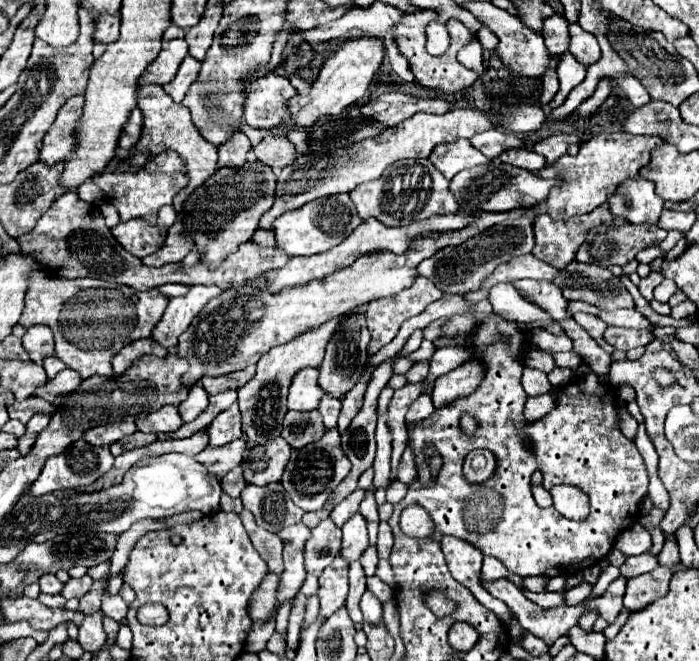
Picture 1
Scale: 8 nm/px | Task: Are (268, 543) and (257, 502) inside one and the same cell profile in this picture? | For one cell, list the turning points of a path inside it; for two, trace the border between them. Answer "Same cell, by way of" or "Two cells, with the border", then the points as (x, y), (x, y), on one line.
Two cells, with the border (245, 508), (253, 513), (254, 519), (260, 527), (263, 527), (264, 529), (266, 529), (266, 531), (271, 531), (272, 533), (278, 534)

